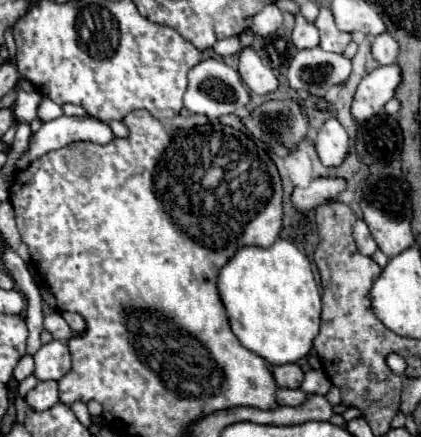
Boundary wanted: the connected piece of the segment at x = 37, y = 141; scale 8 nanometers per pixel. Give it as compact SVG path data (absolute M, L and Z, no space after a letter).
M60 116L52 122L44 122L40 126L40 130L34 136L30 136L28 150L18 160L16 168L24 170L38 156L42 156L50 150L68 146L78 140L88 140L94 144L108 144L114 140L114 132L106 122L100 122L90 116L84 116L84 118Z

